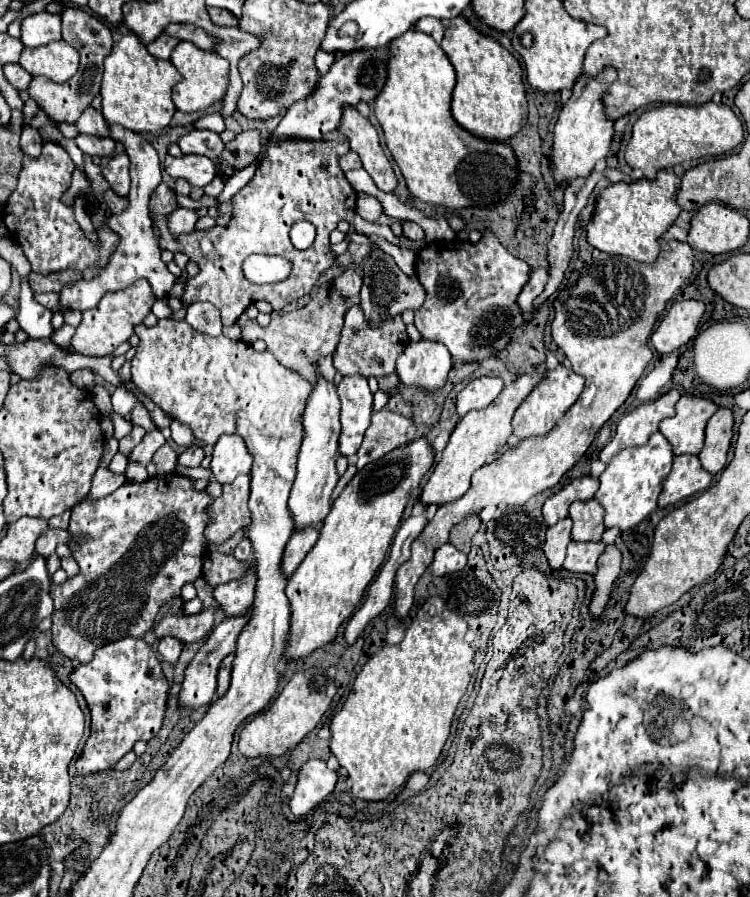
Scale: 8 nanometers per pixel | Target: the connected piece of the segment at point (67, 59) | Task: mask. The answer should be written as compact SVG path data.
M49 43L35 49L25 47L19 65L31 75L43 75L55 83L67 83L79 69L79 51L69 43Z

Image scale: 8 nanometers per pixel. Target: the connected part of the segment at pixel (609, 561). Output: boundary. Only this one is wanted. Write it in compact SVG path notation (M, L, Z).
M607 545L603 555L599 557L599 571L595 573L595 595L591 601L591 613L597 617L603 607L607 605L609 599L609 589L613 585L613 581L619 577L621 573L621 553L615 545Z

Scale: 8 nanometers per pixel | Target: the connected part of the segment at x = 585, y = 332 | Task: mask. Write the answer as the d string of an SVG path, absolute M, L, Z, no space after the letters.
M661 237L659 245L661 253L653 263L639 263L631 257L601 253L599 259L591 259L579 271L571 271L569 279L555 297L555 319L551 323L551 333L555 343L571 361L573 371L585 377L585 391L571 411L559 419L553 431L537 439L519 441L499 459L481 467L473 475L469 491L461 499L439 505L435 517L413 541L409 561L405 561L397 571L393 587L393 613L397 619L405 619L409 615L413 607L413 587L431 565L435 549L449 539L453 525L461 523L473 513L479 513L491 503L519 507L541 491L555 487L559 479L583 457L599 429L625 403L653 357L647 339L653 333L657 319L693 273L695 255L689 243L675 239L665 241Z

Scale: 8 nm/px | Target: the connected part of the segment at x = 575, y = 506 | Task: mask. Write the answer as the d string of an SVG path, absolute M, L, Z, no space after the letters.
M575 501L569 507L569 517L573 521L573 541L601 541L601 533L605 531L603 525L605 509L599 501Z

